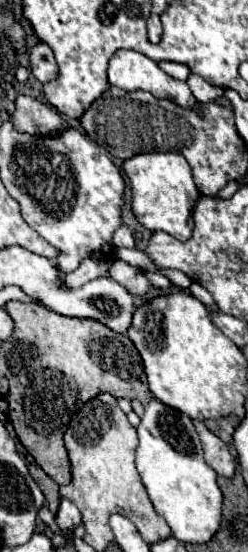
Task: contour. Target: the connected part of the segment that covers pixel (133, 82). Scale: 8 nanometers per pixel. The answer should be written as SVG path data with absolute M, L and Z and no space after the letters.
M116 50L116 54L110 58L110 64L108 64L108 80L110 80L112 86L118 86L122 90L128 90L128 92L132 92L132 90L144 90L144 92L154 94L156 98L172 100L172 102L176 102L182 108L190 108L190 110L202 114L202 106L192 96L192 92L186 86L186 82L168 76L164 70L158 68L158 64L154 60L150 60L148 56L144 56L144 54L136 52L136 50Z

